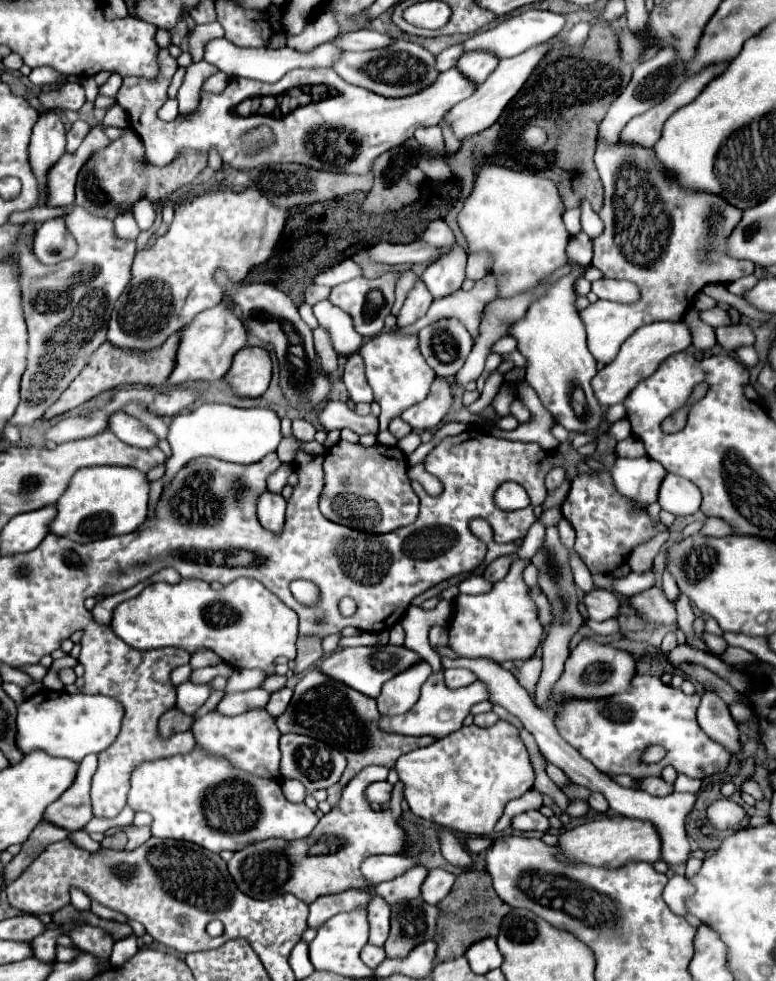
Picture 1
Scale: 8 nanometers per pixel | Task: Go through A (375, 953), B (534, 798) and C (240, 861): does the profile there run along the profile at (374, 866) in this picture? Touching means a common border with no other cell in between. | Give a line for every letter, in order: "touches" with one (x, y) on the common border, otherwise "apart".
A: apart
B: apart
C: touches (370, 856)

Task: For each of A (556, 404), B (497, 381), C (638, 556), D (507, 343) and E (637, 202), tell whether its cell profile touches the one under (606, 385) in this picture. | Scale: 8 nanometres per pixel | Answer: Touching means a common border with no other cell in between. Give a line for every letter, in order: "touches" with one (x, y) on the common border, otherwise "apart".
A: touches (594, 392)
B: apart
C: apart
D: apart
E: touches (638, 328)

